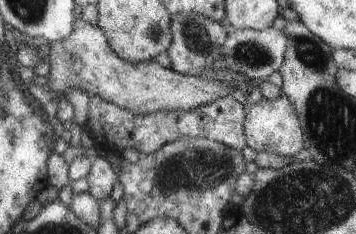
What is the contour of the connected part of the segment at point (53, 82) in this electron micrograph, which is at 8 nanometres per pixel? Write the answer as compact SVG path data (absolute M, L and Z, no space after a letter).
M77 20L74 32L66 40L50 44L48 62L50 72L46 77L47 88L61 95L68 88L78 87L87 95L97 96L106 102L126 109L136 116L149 115L158 111L189 111L210 104L220 97L232 95L235 89L195 75L183 75L172 69L163 68L155 59L132 64L122 60L111 49L106 34L99 26Z

